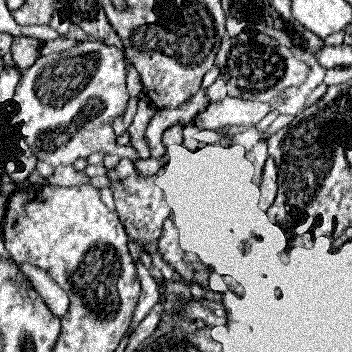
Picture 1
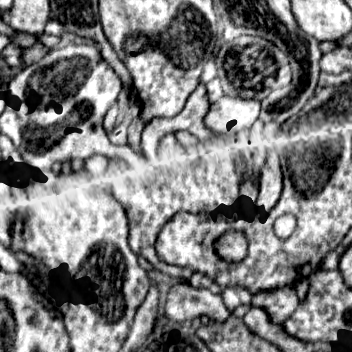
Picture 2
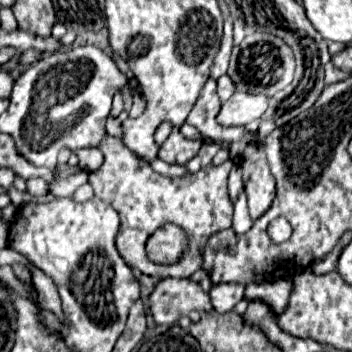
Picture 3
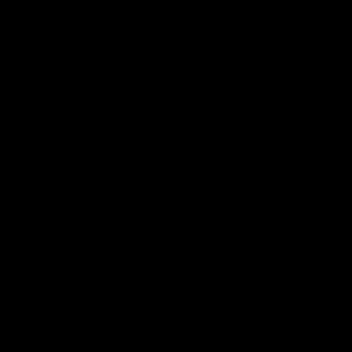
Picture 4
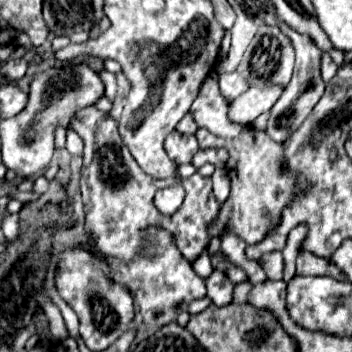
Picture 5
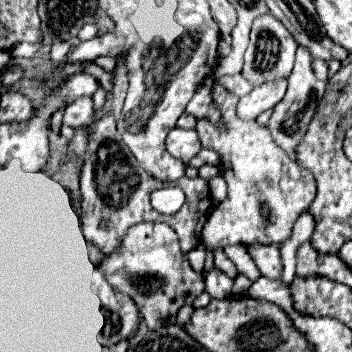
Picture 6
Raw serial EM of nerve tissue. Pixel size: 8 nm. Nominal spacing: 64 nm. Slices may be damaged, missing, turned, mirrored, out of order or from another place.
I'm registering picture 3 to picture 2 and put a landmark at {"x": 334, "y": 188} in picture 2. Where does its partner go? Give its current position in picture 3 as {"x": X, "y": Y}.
{"x": 327, "y": 190}

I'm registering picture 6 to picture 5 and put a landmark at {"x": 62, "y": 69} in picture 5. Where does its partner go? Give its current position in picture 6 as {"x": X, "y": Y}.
{"x": 62, "y": 69}

